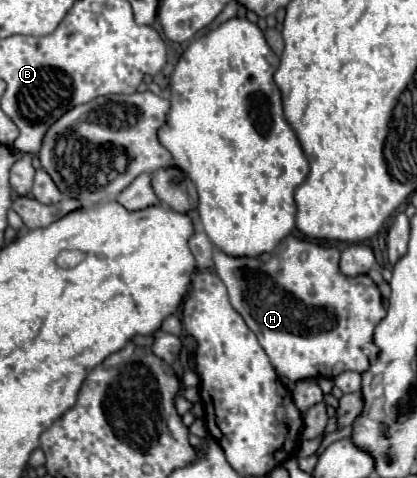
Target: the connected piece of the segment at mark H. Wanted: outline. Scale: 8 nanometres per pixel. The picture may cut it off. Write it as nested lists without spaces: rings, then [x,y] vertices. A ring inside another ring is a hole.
[[[290,235],[290,237],[286,237],[286,239],[282,239],[282,243],[274,249],[274,251],[270,251],[270,253],[264,253],[264,255],[260,255],[260,257],[228,257],[226,253],[222,253],[222,251],[214,251],[214,267],[216,267],[216,273],[218,273],[218,277],[222,279],[222,283],[226,285],[226,289],[228,289],[228,295],[230,295],[230,303],[232,303],[232,307],[242,315],[242,319],[246,321],[246,325],[256,333],[256,337],[258,337],[258,341],[260,341],[260,345],[262,345],[262,349],[266,351],[266,355],[270,357],[270,363],[272,363],[272,367],[278,371],[278,375],[282,375],[282,377],[288,377],[290,381],[302,381],[302,379],[308,379],[308,377],[328,377],[328,379],[334,379],[334,377],[338,377],[340,373],[344,373],[344,371],[358,371],[358,373],[362,373],[362,371],[366,371],[366,367],[370,365],[370,361],[368,361],[368,357],[364,355],[364,347],[370,347],[372,351],[374,351],[374,347],[372,347],[372,333],[374,333],[374,327],[386,317],[386,309],[384,309],[384,305],[382,305],[382,295],[380,295],[380,291],[378,291],[378,287],[376,287],[376,283],[368,277],[368,275],[358,275],[358,277],[346,277],[346,275],[342,275],[340,273],[340,269],[338,269],[338,261],[340,261],[340,251],[336,249],[336,247],[330,247],[330,245],[322,245],[322,243],[318,243],[318,241],[308,241],[308,239],[302,239],[302,237],[294,237],[294,235]]]

